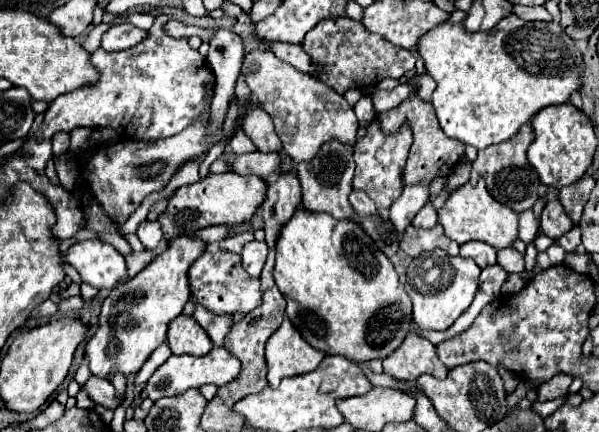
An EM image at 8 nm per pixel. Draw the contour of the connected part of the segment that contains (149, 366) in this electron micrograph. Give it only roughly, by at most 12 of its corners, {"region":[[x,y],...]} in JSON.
{"region":[[168,342],[150,354],[134,382],[144,384],[160,364],[168,360]]}

